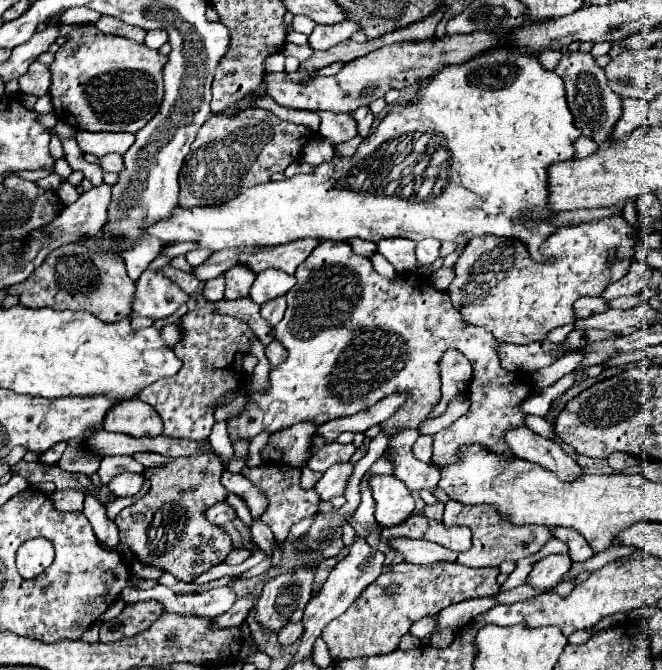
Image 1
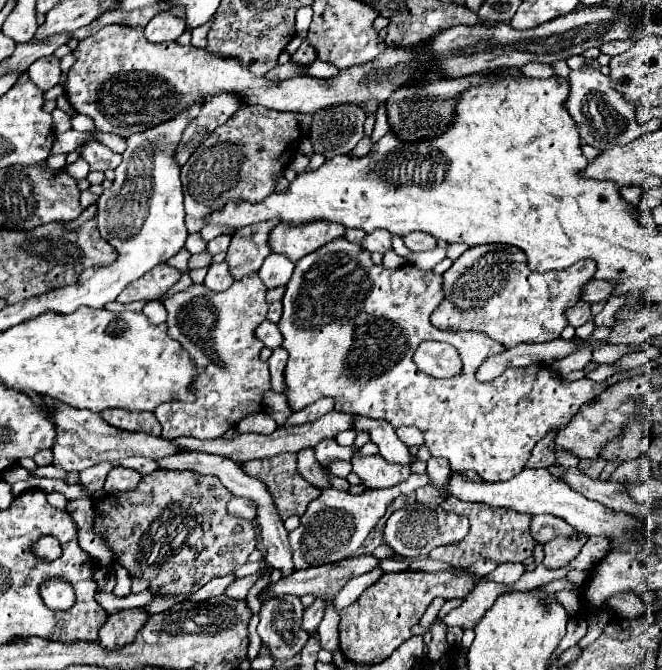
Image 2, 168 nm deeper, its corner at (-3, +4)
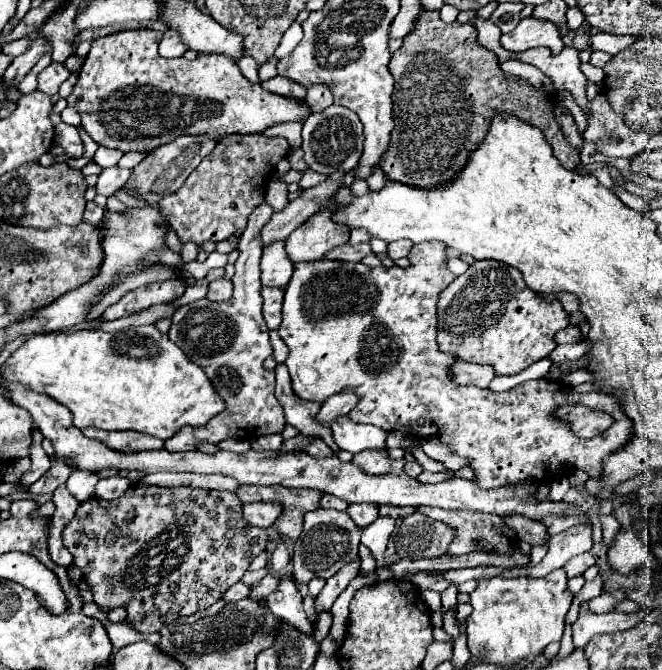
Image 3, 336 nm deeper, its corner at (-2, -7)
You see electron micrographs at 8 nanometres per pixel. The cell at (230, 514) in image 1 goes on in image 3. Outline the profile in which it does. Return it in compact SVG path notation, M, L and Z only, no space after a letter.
M254 502L254 504L244 504L244 518L258 526L258 528L270 528L276 518L282 514L284 506L278 502Z

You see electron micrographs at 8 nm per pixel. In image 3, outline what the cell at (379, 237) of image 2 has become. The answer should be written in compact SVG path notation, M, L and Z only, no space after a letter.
M344 244L338 248L332 248L328 254L324 254L324 260L342 260L342 262L360 262L366 254L370 254L370 246L368 244Z

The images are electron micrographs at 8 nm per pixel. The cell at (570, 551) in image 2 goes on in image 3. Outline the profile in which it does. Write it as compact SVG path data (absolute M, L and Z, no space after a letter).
M590 524L572 526L566 532L550 538L548 554L540 564L526 568L526 574L532 578L542 578L552 570L562 568L570 558L588 552L590 548L592 548L592 526Z

